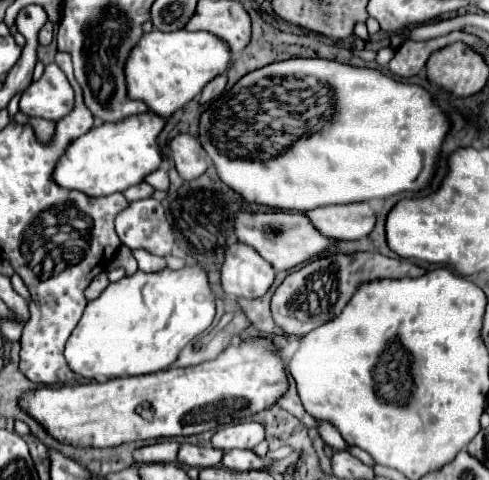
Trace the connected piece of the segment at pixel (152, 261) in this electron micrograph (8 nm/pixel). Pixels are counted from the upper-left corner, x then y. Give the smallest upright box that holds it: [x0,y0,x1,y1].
[134,249,166,273]

